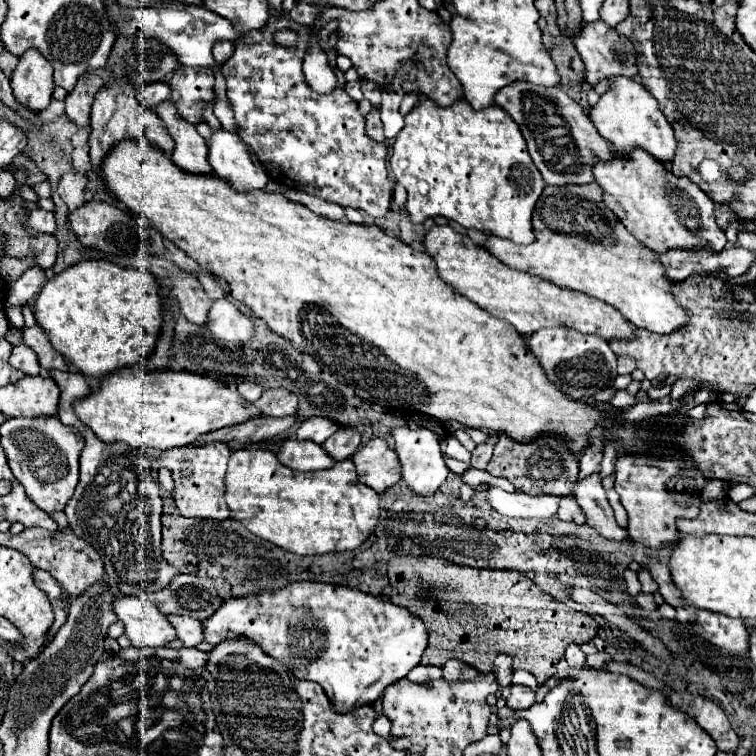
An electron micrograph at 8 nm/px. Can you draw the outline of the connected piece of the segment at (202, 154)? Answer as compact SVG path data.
M163 101L157 107L157 115L163 119L169 135L175 141L171 161L191 173L211 173L211 165L207 161L207 141L197 133L195 125L183 121L171 101Z

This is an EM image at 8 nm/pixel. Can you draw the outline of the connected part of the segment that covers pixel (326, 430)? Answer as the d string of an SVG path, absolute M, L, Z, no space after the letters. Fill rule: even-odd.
M309 417L305 419L299 429L297 429L297 439L309 439L315 443L323 443L327 437L331 437L335 431L339 429L339 425L335 425L329 419L323 417Z

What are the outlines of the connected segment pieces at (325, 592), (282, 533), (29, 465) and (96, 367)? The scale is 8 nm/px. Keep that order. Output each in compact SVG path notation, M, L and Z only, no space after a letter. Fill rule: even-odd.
M295 581L275 593L227 599L203 621L203 641L211 645L237 635L255 639L269 657L281 661L297 679L319 683L341 713L375 703L385 687L419 665L427 647L423 621L405 607L343 585L311 581ZM309 617L315 625L303 625L303 619Z
M243 447L231 453L229 469L225 475L225 501L229 505L231 517L241 521L253 535L275 543L287 551L297 555L319 555L333 551L349 551L357 549L375 529L381 509L381 497L367 485L357 479L355 465L351 459L337 461L331 469L325 471L295 471L283 467L277 461L277 455L269 449Z
M57 417L9 418L1 425L1 445L5 449L9 467L19 483L25 487L27 497L47 513L63 511L79 483L79 457L85 445L79 431L75 427L63 425Z
M83 259L55 275L39 293L35 301L35 321L47 333L53 349L61 353L69 365L87 377L101 379L127 365L137 365L155 353L155 345L163 327L163 297L161 285L147 271L123 269L105 259Z

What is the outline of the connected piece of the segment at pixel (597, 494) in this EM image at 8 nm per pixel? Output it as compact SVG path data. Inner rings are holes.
M593 473L581 481L575 483L573 495L579 503L579 507L585 511L587 523L595 527L603 537L621 541L627 539L627 531L615 523L613 509L605 497L605 489L601 487L599 473Z

